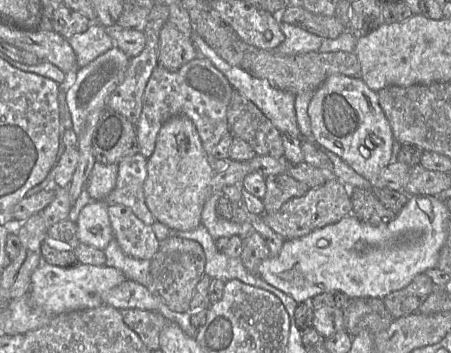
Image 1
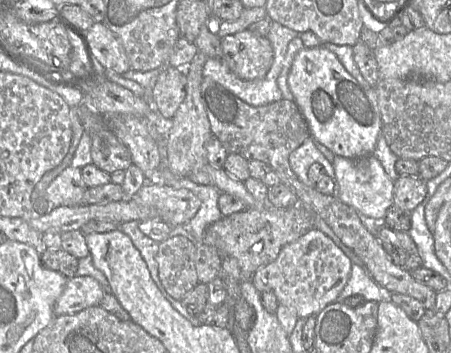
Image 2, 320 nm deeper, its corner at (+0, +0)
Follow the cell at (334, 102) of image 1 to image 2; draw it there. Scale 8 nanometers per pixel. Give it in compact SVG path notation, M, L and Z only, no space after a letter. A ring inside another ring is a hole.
M304 47L296 54L288 75L288 85L308 124L310 137L335 156L353 159L373 154L381 135L376 87L360 84L347 72L338 57L324 47Z

